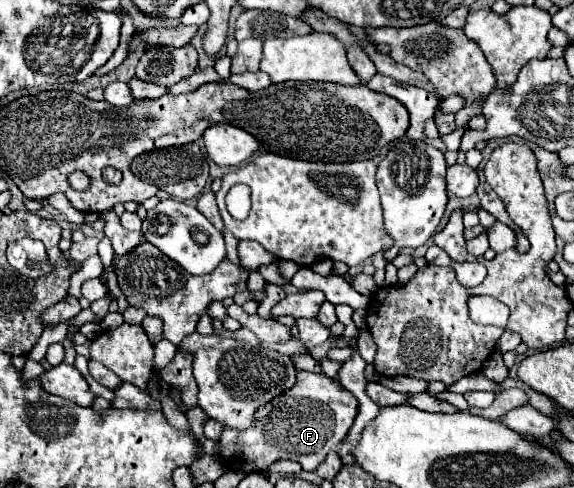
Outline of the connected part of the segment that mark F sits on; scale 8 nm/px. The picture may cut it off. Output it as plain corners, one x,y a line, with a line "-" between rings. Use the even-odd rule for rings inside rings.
299,372
297,382
291,390
283,392
281,396
257,410
255,422
249,430
239,432
225,428
219,444
225,448
225,452
233,450
235,460
239,460
227,462
235,464
227,466
233,470
261,472
267,470
275,460
295,460
301,462
303,470
315,470
325,454
343,442
357,412
359,400
335,378
315,372

